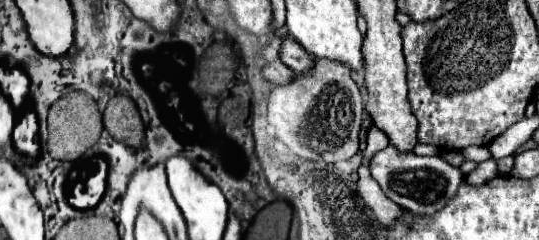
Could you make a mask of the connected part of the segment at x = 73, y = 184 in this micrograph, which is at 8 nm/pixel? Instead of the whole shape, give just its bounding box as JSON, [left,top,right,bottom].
[61,153,109,213]

